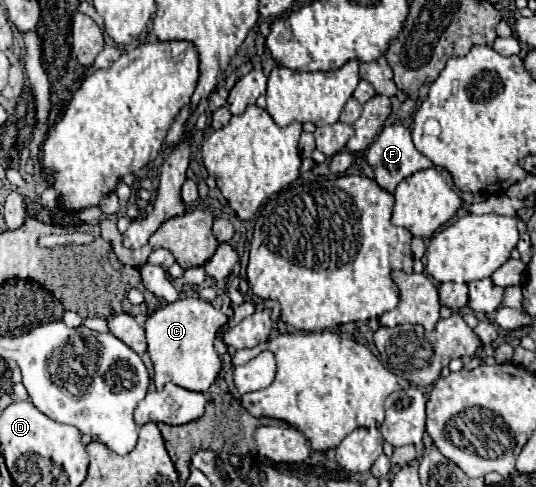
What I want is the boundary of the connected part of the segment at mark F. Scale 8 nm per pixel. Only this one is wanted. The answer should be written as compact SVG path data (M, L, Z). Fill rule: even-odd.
M401 122L385 126L371 142L367 148L367 162L375 170L375 182L387 192L393 192L403 178L433 166L429 158L415 150L411 130Z

